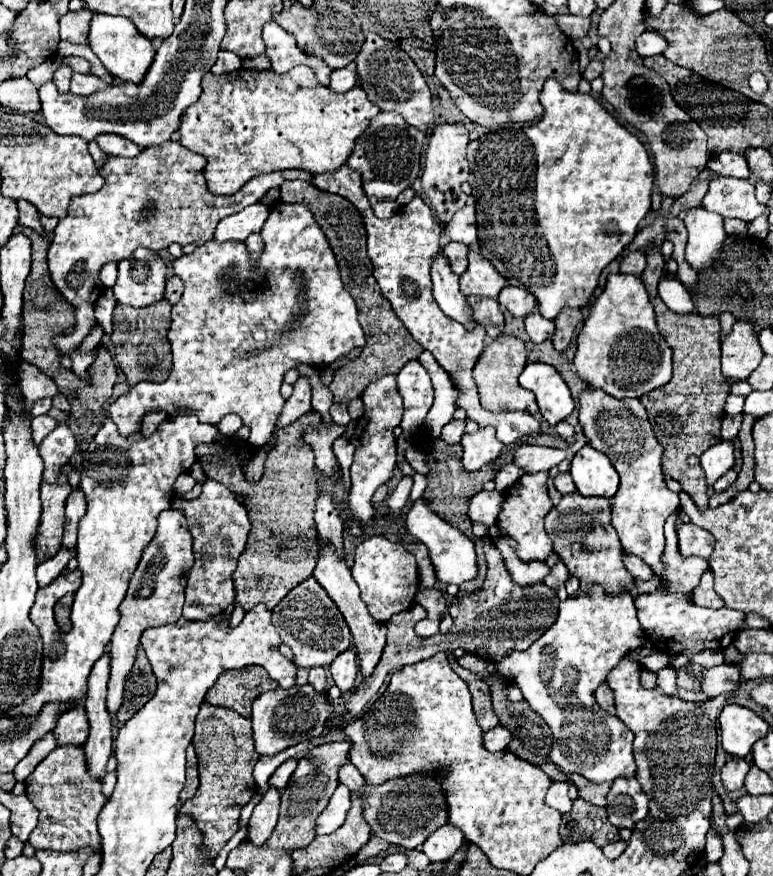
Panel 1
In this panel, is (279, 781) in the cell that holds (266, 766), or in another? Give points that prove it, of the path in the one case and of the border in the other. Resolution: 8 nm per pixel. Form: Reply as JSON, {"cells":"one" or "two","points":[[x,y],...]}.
{"cells":"two","points":[[269,787],[268,781],[272,773],[282,763],[285,763],[288,759],[298,759]]}

